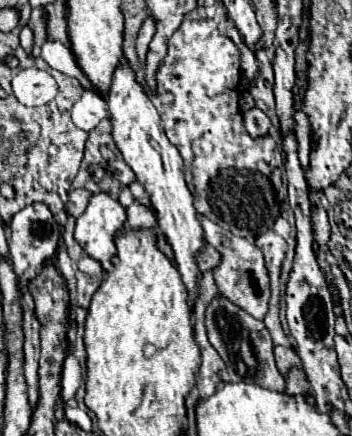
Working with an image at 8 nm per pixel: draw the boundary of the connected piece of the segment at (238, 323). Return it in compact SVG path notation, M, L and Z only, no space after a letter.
M219 294L205 310L205 328L211 346L225 360L225 370L219 372L223 382L255 382L267 390L285 390L285 378L279 374L273 360L273 342L267 326L241 310L237 304Z

